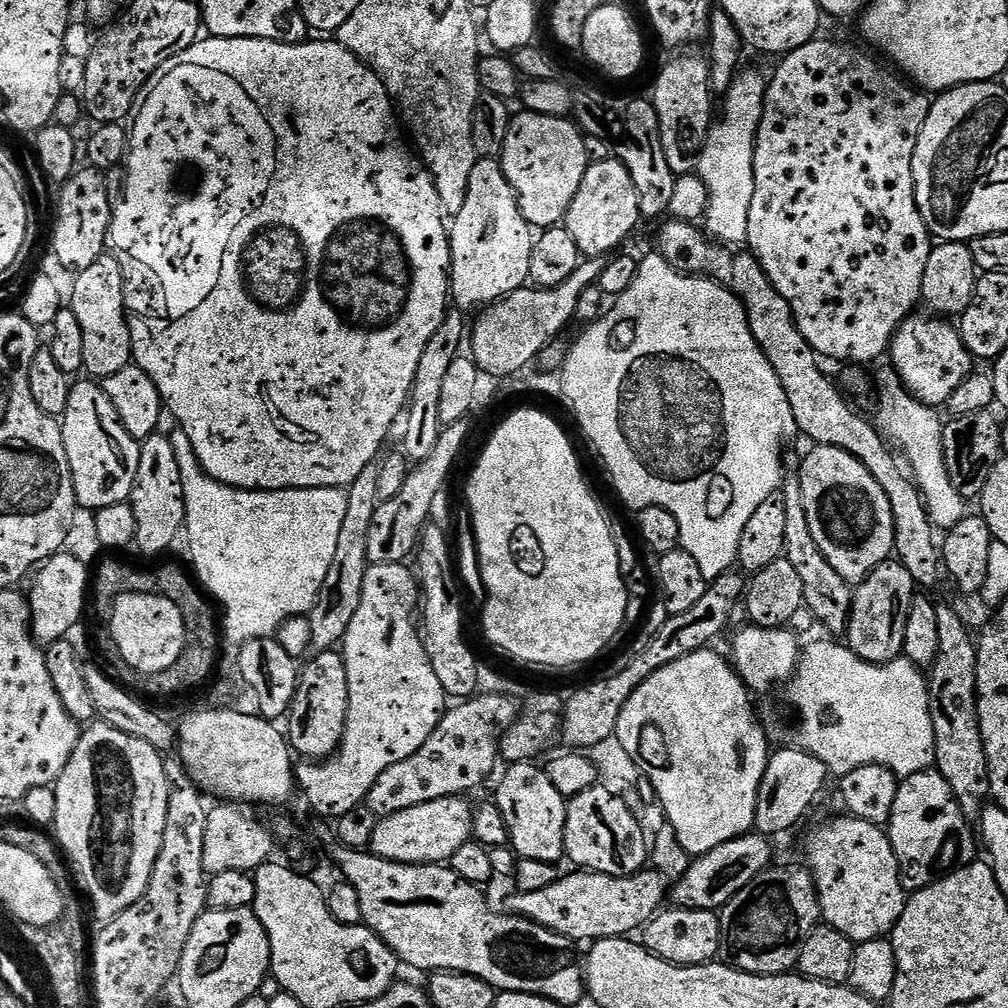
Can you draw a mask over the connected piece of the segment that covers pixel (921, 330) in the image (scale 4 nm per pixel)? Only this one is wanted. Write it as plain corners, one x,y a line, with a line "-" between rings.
919,314
913,315
904,321
899,328
896,329
896,335
892,337
890,345
890,357
892,356
892,364
895,375
899,376
901,384
907,388
909,394
915,400
929,406
947,405
950,394
954,392
964,381
966,377
973,371
974,358
965,350
964,343
960,337
959,331
955,327
952,328
947,319
932,318
936,320
927,320

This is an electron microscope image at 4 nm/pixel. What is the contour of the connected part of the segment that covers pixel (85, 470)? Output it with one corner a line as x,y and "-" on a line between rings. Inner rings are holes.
83,379
68,389
62,417
64,445
77,505
81,509
99,510
125,503
131,497
140,461
140,444
122,426
103,387
91,379

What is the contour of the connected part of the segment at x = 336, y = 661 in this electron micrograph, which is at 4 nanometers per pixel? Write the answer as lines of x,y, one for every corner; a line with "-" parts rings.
320,650
308,665
301,667
296,681
296,693
286,717
288,747
297,757
308,762
328,759
339,747
344,736
348,709
348,683
344,657
336,650

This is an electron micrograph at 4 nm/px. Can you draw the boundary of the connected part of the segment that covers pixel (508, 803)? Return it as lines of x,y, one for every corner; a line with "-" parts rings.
525,762
505,767
494,803
508,828
510,848
517,857
556,864
564,856
564,822
568,817
566,798
554,790
547,771
536,766

